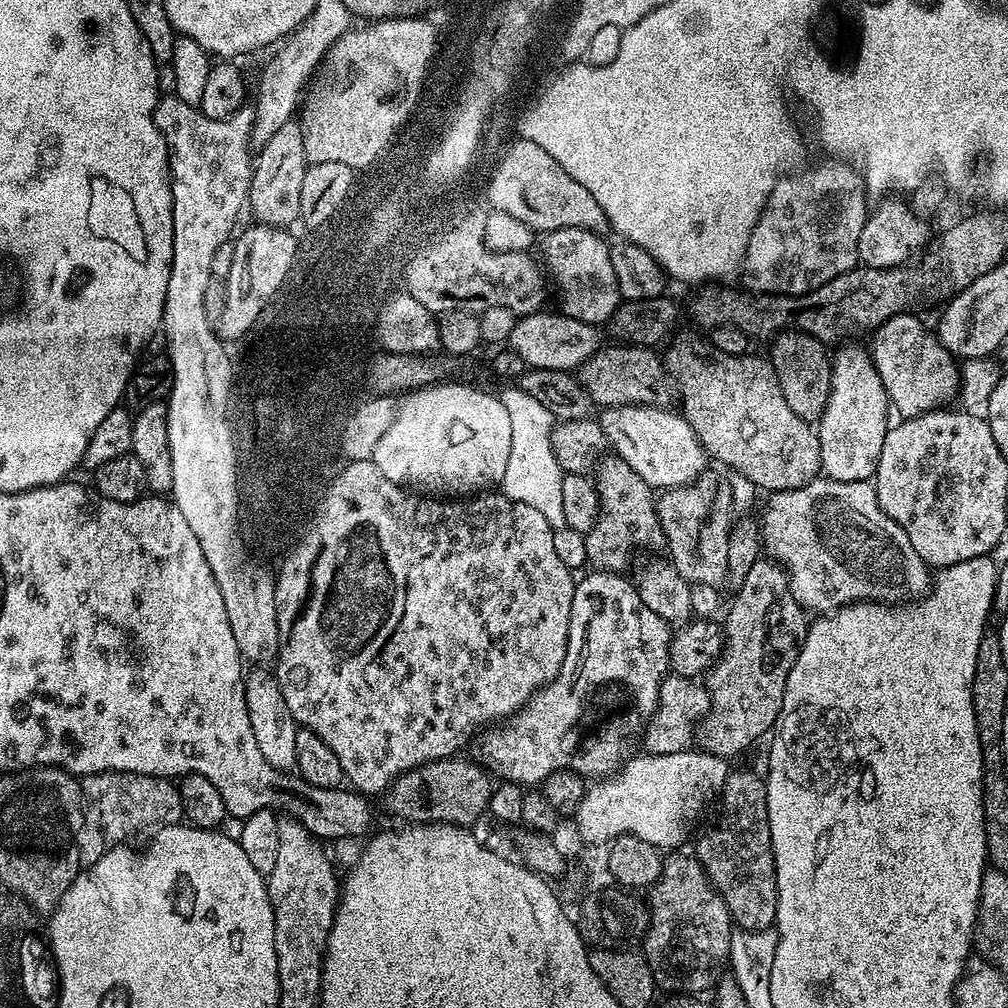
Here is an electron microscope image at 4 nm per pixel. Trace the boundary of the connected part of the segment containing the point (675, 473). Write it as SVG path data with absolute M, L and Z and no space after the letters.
M619 404L617 408L604 408L599 413L600 429L606 434L611 451L617 456L621 456L653 490L667 490L670 488L681 488L687 484L692 484L709 467L710 457L704 451L702 442L698 442L698 436L686 422L686 418L679 411L668 412L667 407L653 406L651 404Z

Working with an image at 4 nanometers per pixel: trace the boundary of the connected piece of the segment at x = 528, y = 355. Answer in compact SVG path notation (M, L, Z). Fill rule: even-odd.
M541 310L531 312L529 316L519 317L514 330L508 335L506 344L511 351L523 358L528 368L545 368L546 370L562 370L572 372L579 369L601 348L601 329L594 324L578 322L578 318L570 318L559 311Z

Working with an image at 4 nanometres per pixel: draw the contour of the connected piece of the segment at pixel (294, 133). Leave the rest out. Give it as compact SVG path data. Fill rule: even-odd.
M293 119L286 122L286 126L280 127L270 138L270 142L263 144L255 153L247 203L250 212L252 208L251 219L261 224L268 224L272 228L287 229L295 225L300 214L302 178L308 165L302 142L302 128Z

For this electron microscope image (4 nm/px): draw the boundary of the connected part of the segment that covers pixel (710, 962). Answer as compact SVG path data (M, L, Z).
M680 854L665 859L662 874L647 893L649 929L642 941L642 955L661 993L704 994L718 978L716 963L728 959L734 925L726 902L708 881L700 861L692 854L676 855Z

